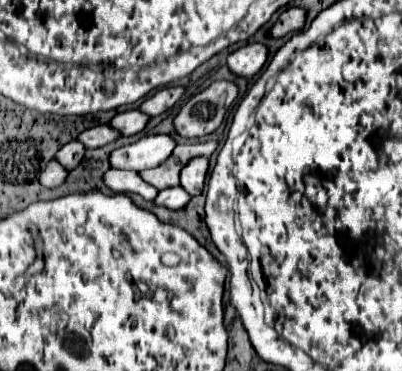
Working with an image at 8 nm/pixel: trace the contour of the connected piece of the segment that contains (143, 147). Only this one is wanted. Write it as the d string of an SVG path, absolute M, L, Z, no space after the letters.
M168 135L142 137L136 143L114 149L110 153L110 167L132 169L132 171L158 167L160 163L164 163L170 157L174 147L176 147L176 141Z

